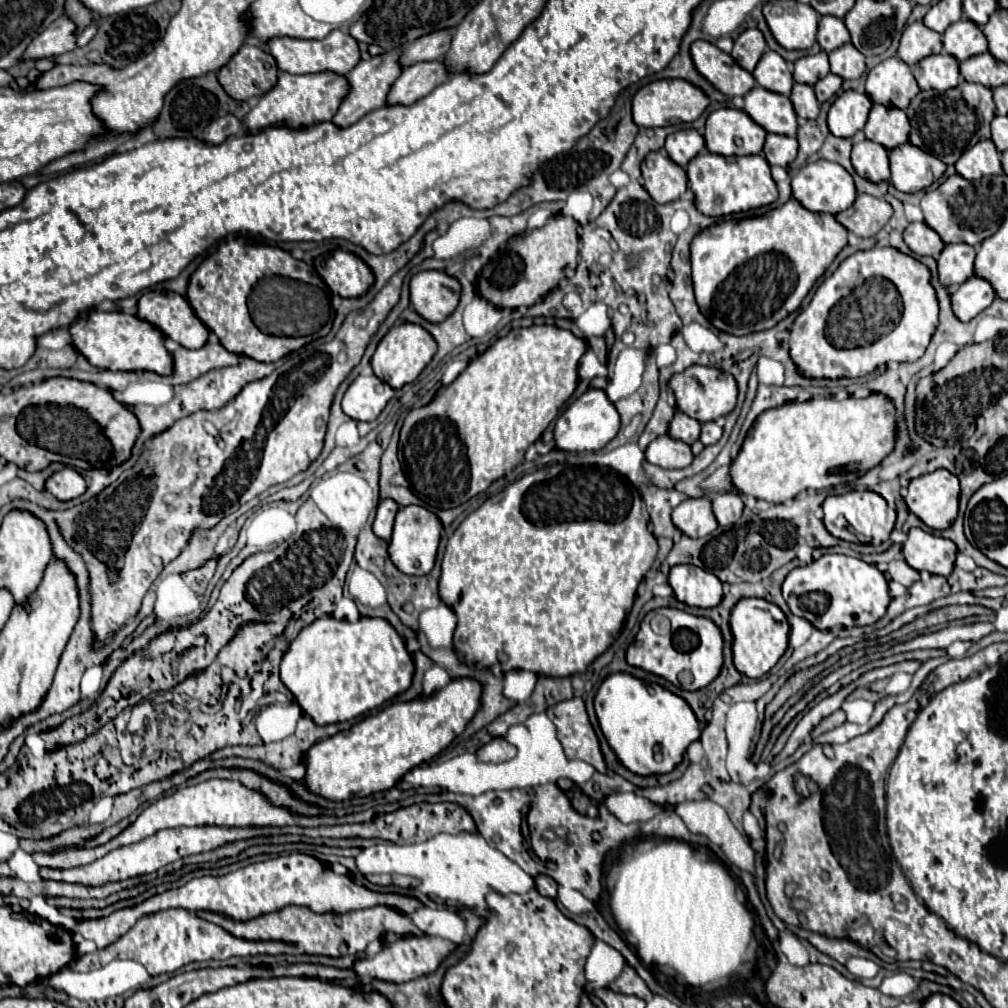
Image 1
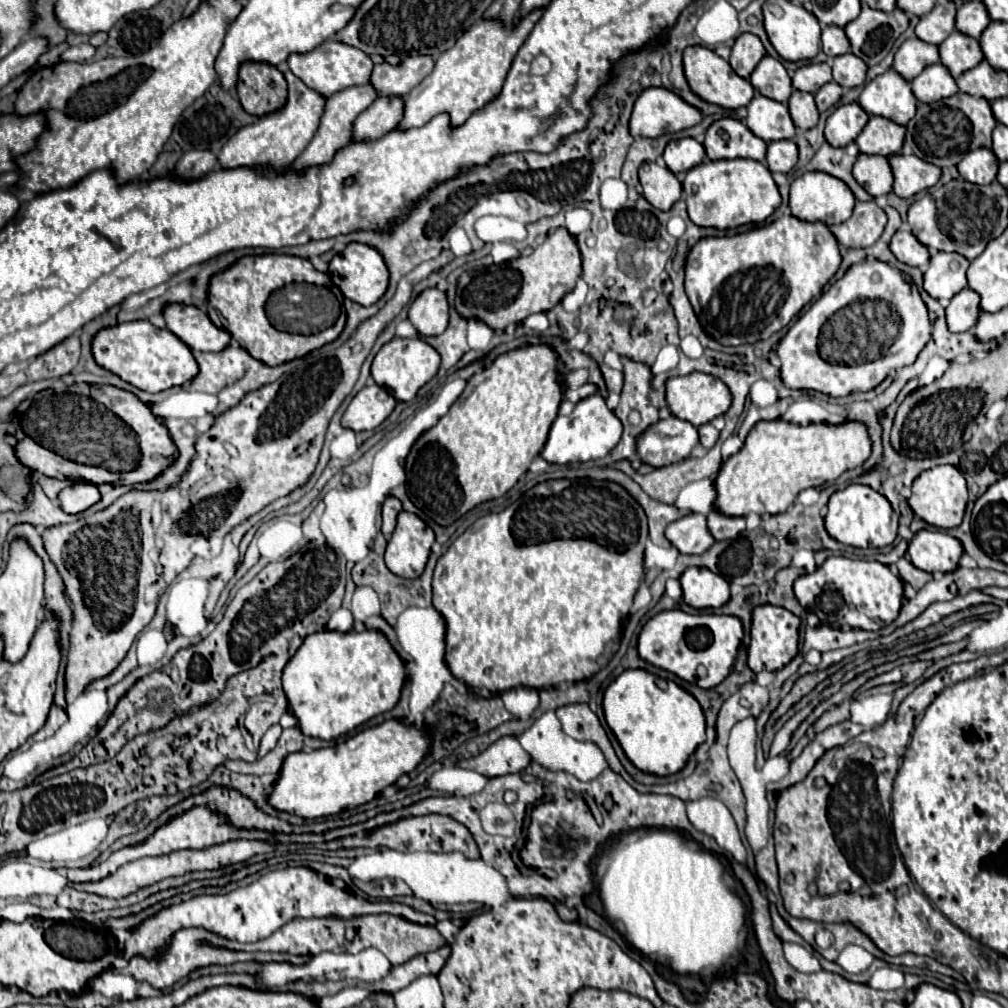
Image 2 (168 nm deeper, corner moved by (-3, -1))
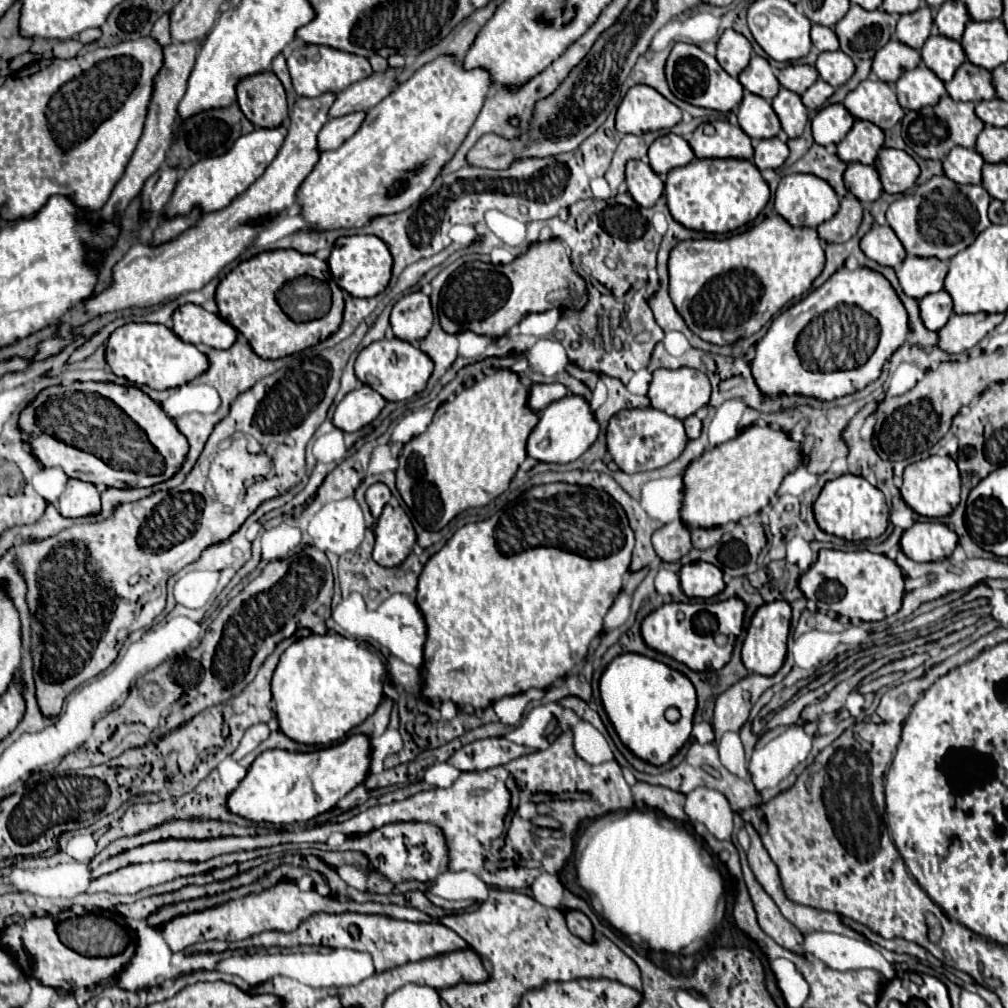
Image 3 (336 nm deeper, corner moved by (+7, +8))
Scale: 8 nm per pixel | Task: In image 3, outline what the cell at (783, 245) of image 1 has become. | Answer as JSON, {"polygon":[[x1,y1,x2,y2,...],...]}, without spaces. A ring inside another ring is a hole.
{"polygon":[[773,216,727,240,679,242,669,256,669,296,693,334,725,346,759,332,787,302,809,292,823,264,825,252,813,228,797,230]]}

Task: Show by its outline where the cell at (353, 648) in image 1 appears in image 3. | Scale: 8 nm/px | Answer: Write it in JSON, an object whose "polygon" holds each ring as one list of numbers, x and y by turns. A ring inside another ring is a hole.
{"polygon":[[339,634,325,636,307,636,293,642,281,656,275,670,275,684,271,682,271,694,275,702,275,718,279,730,305,746,329,746,331,742,341,740,351,728,365,722,369,714,375,712,383,698,383,682,387,678,387,660,379,650,369,644,359,644]]}

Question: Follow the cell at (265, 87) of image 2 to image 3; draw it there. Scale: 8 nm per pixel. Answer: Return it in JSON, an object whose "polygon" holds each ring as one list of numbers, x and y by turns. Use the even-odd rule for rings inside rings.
{"polygon":[[273,72,243,78,237,84,237,104,257,128,279,128,289,112,285,88]]}

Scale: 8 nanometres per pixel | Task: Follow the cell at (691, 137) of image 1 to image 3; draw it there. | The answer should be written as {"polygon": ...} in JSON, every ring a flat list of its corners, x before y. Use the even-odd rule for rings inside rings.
{"polygon":[[665,134,649,146,649,164,655,174,665,178,673,168,685,166,695,158,691,146,677,134]]}

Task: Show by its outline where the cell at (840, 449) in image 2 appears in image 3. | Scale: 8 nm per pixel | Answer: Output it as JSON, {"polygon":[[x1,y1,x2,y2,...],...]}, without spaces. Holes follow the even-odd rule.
{"polygon":[[751,426,685,468,681,520,687,528,717,528,751,516,775,498,781,480,797,466,801,466,801,452,791,438,771,426]]}

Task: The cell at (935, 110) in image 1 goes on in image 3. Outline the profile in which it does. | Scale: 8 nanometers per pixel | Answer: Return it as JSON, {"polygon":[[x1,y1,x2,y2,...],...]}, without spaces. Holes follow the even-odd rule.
{"polygon":[[943,96,937,106,919,110,919,112,907,112,901,120,901,136,905,144,919,156,927,160,943,160,953,146,973,148,979,132,983,130,983,122,975,116,973,102,953,102,949,96]]}

